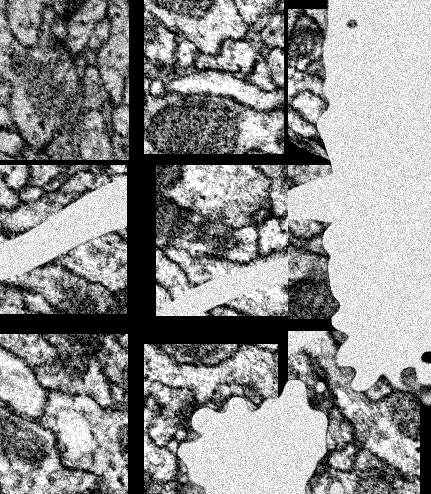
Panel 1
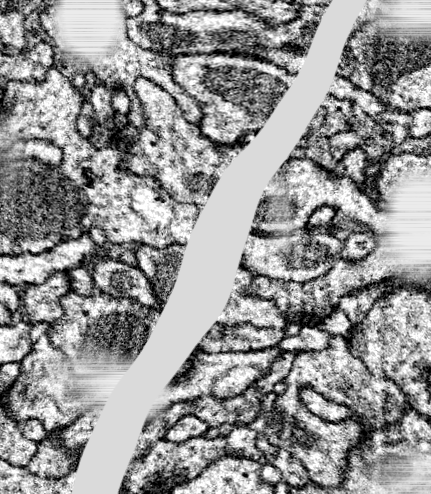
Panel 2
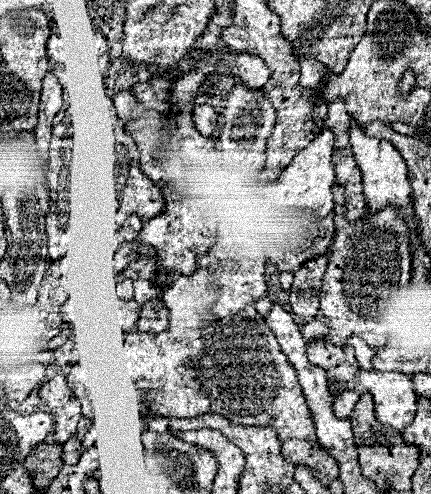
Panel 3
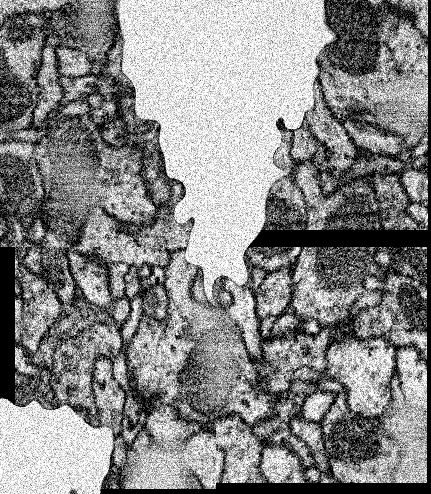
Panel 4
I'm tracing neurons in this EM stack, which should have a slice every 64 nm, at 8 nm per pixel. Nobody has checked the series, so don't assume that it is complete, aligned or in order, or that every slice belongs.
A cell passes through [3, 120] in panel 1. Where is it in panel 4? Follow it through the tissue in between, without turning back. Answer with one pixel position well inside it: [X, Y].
[33, 263]

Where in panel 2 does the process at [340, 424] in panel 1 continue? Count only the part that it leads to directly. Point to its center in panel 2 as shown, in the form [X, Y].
[351, 165]

